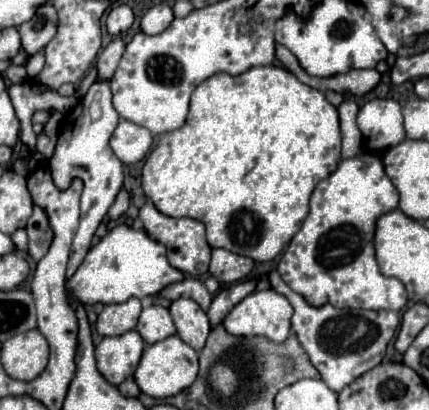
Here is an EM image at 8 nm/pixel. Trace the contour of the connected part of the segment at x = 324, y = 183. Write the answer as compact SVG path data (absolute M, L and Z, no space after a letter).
M359 154L359 156L353 156L353 158L345 158L345 160L341 160L339 166L337 166L337 170L335 170L331 176L327 176L325 180L321 180L321 182L315 186L313 196L311 196L311 212L309 212L309 216L305 218L301 230L299 230L299 232L293 236L293 240L289 242L287 250L283 252L283 256L281 256L279 264L277 264L277 270L279 270L281 278L283 278L283 280L285 280L285 282L287 282L297 294L305 296L307 302L311 302L311 304L315 304L315 306L330 303L333 306L351 309L395 310L395 312L401 310L401 308L407 304L407 292L405 292L405 286L403 286L401 280L397 280L397 278L387 278L387 276L383 276L383 274L379 272L379 266L377 266L377 260L375 260L375 250L373 250L373 230L375 230L375 220L377 220L381 214L395 210L395 208L397 208L397 202L399 202L399 194L397 194L395 186L391 184L391 180L387 178L387 174L385 174L385 170L383 170L383 162L381 162L379 156L375 156L375 154Z

